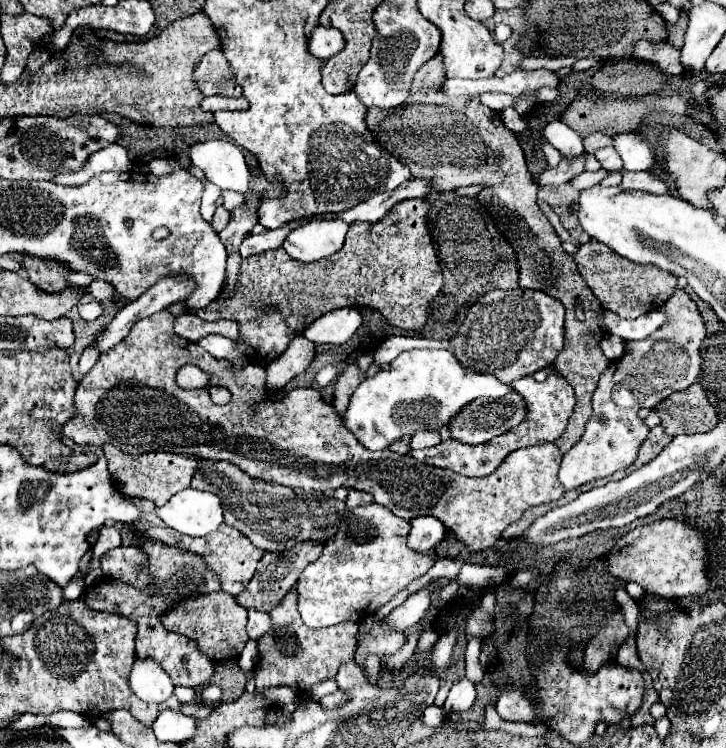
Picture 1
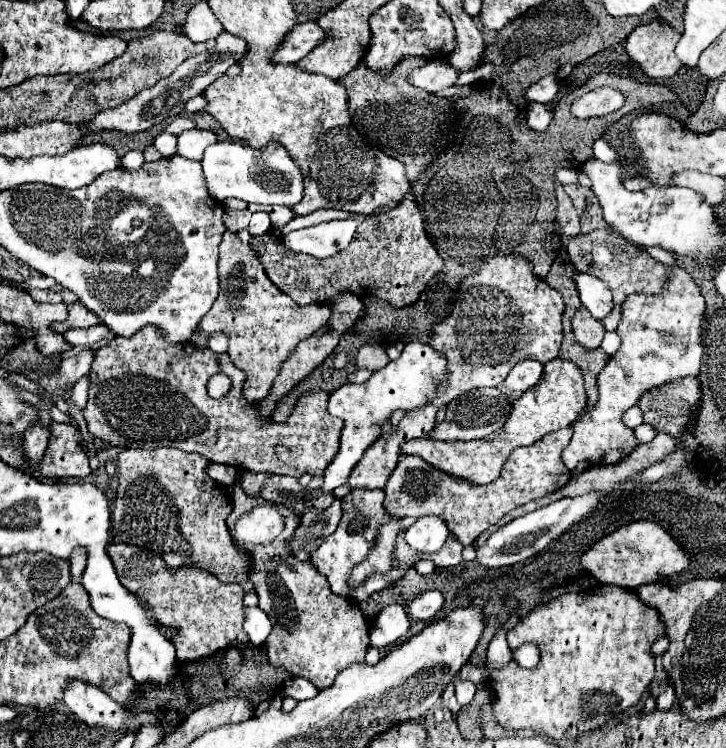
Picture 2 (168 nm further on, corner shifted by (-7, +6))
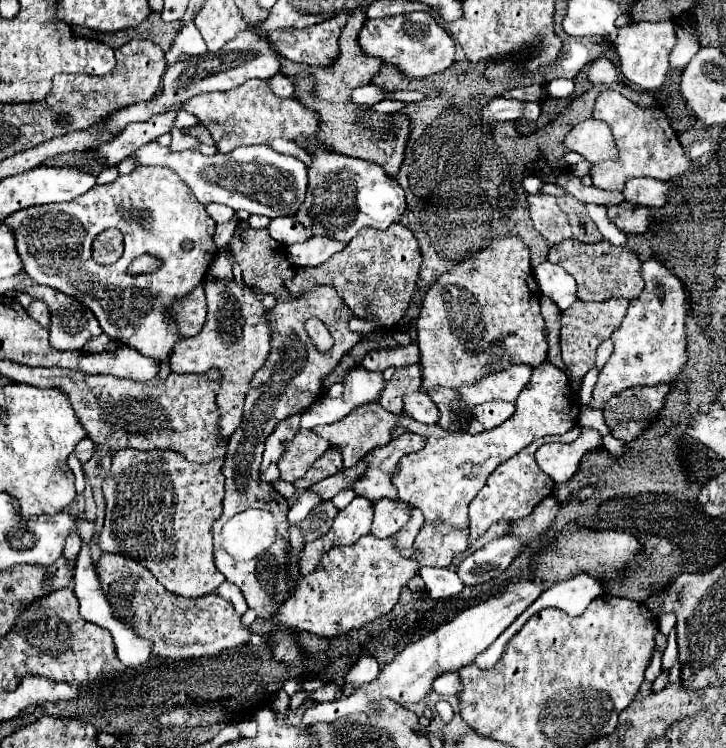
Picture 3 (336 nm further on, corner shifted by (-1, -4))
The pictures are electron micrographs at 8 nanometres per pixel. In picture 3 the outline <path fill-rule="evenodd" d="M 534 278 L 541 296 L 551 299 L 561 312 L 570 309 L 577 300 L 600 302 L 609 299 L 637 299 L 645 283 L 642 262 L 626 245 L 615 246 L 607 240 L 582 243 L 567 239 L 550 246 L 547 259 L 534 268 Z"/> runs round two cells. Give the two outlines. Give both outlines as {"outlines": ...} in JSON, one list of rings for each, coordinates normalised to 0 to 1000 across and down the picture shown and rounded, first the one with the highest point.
{"outlines":[[[[781,320],[758,329],[752,349],[775,357],[795,377],[795,398],[806,404],[826,404],[839,400],[877,400],[888,378],[884,369],[884,350],[862,328],[847,329],[836,321],[824,325],[802,325]]],[[[751,348],[736,358],[736,372],[745,396],[759,400],[773,417],[795,404],[795,377],[775,357]]]]}

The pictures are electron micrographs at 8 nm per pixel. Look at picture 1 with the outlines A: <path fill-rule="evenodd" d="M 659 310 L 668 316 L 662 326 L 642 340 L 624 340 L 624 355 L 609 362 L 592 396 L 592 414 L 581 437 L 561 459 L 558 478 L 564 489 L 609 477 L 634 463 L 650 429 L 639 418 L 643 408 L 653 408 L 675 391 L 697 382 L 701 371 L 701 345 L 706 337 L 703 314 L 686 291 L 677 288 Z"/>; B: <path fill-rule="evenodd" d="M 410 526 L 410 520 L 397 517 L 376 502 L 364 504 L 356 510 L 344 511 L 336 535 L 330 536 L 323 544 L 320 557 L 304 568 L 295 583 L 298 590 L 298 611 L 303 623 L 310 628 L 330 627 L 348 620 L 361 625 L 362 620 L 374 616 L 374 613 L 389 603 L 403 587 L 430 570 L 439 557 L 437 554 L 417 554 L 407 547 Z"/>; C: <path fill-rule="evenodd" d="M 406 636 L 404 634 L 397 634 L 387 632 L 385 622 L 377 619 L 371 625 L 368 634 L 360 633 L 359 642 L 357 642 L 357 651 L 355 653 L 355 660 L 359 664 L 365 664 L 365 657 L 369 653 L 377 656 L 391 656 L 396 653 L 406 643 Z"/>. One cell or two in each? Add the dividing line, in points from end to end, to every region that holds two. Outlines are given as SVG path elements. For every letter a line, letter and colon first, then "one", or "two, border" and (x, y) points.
A: one
B: one
C: one

